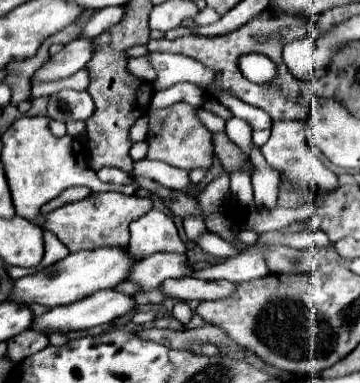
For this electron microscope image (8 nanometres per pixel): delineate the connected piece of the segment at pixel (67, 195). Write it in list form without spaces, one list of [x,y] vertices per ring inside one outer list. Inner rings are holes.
[[[68,188],[68,190],[64,190],[60,196],[56,196],[54,200],[46,202],[46,204],[40,208],[40,214],[48,214],[48,212],[52,212],[52,210],[64,206],[64,204],[70,204],[70,202],[82,200],[82,198],[86,198],[88,194],[90,194],[88,188]]]

